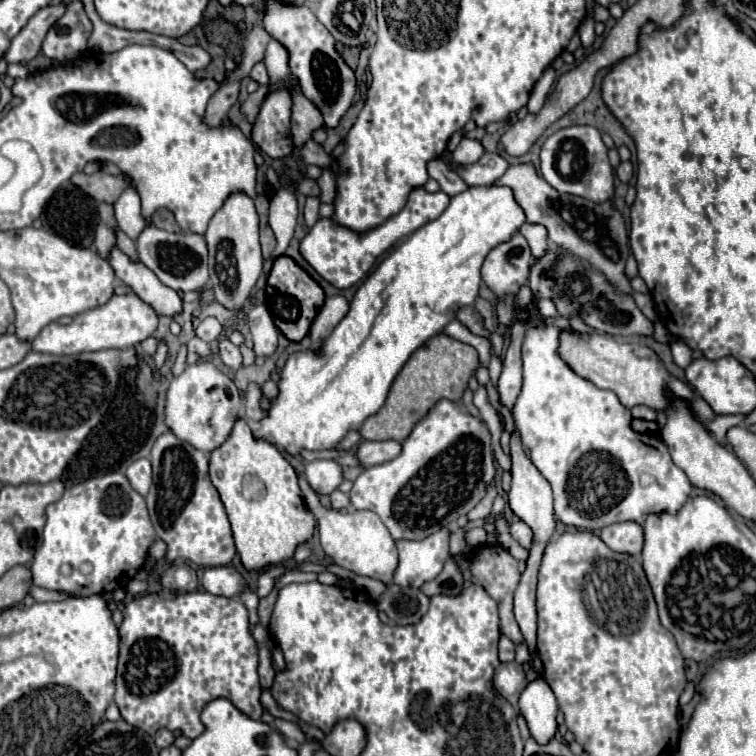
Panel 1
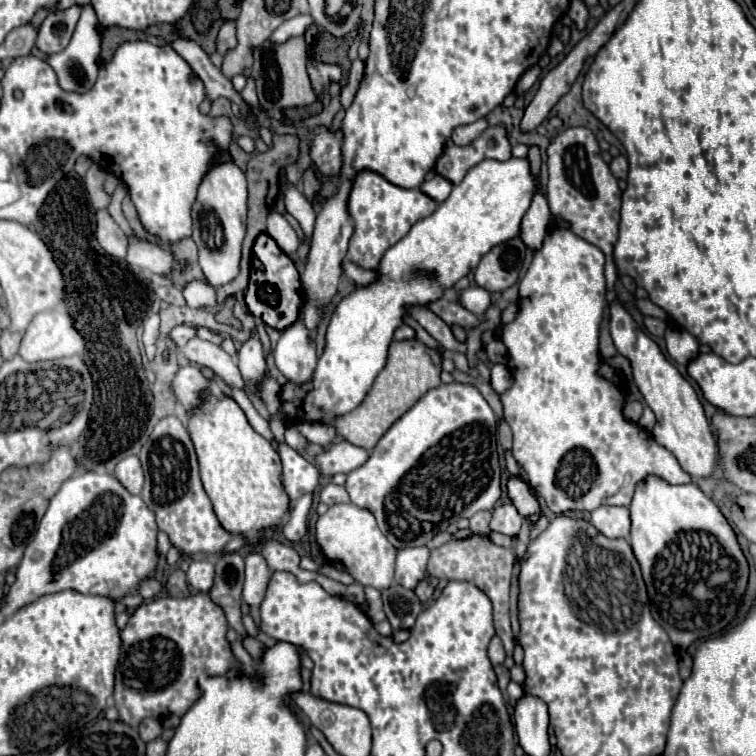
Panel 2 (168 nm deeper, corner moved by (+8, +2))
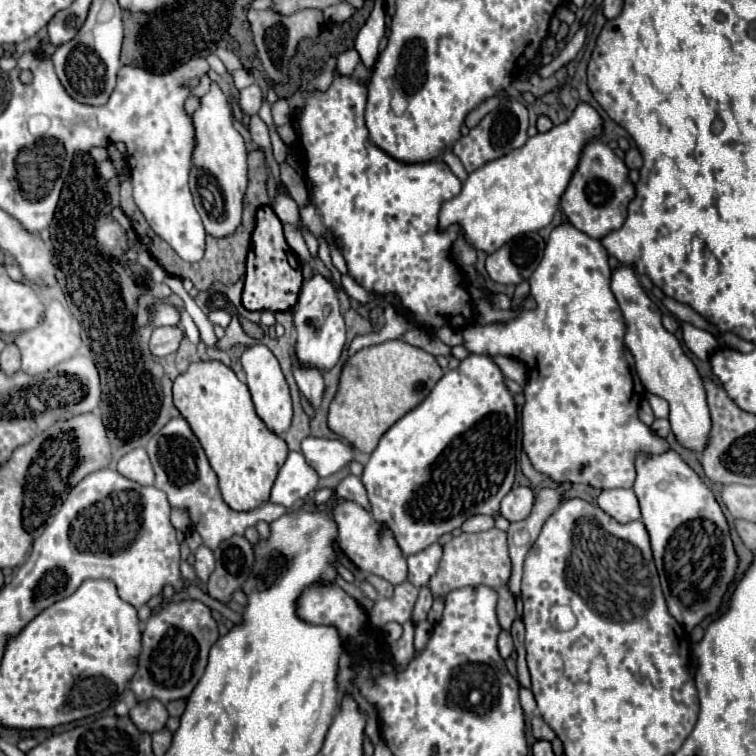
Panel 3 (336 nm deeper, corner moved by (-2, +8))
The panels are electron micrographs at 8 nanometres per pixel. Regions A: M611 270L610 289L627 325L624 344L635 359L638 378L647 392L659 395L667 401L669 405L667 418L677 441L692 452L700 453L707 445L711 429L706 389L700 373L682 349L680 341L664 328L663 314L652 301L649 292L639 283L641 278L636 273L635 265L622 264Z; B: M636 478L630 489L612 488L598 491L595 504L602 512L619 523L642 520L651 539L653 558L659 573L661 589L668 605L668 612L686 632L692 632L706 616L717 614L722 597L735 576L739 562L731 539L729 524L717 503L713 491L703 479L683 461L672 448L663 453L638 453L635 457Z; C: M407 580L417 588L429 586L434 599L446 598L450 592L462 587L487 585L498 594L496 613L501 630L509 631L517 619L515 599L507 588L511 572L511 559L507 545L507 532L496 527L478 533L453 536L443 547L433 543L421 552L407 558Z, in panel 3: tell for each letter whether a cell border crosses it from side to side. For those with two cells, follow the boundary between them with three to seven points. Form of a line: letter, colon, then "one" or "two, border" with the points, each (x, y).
A: one
B: two, border (632, 488), (637, 498), (641, 519)
C: two, border (443, 547), (435, 572), (429, 579), (429, 585)

